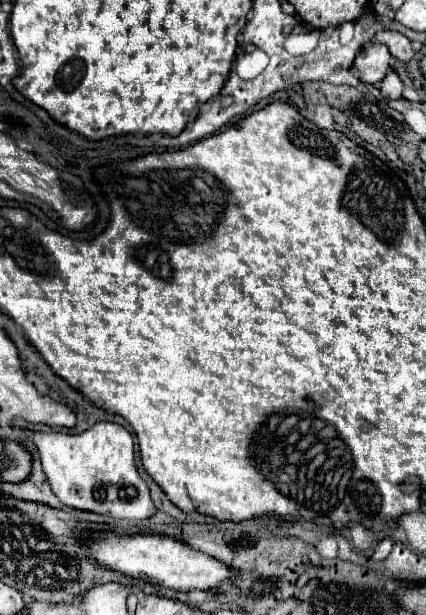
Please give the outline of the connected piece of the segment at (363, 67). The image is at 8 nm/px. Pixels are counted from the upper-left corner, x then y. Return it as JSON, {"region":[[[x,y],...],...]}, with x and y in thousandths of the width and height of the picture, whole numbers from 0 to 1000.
{"region":[[[876,68],[857,72],[852,81],[833,91],[829,111],[847,133],[857,137],[890,137],[918,111],[918,88],[908,75]]]}

